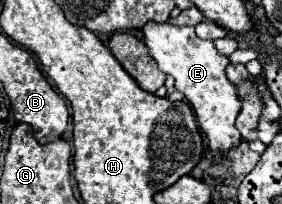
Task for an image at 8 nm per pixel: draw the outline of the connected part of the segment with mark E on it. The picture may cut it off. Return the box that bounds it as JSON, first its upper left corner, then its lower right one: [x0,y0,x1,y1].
[143,22,241,150]

